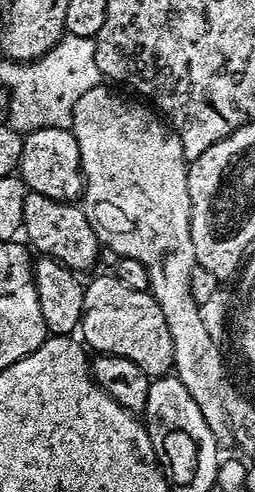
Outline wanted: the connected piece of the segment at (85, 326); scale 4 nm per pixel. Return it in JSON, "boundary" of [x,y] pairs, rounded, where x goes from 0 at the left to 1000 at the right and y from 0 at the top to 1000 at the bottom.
{"boundary":[[[455,559],[380,563],[333,579],[310,677],[369,720],[514,730],[592,770],[651,764],[678,748],[671,673],[655,673],[655,648],[639,648],[624,616],[596,596],[529,591]]]}

